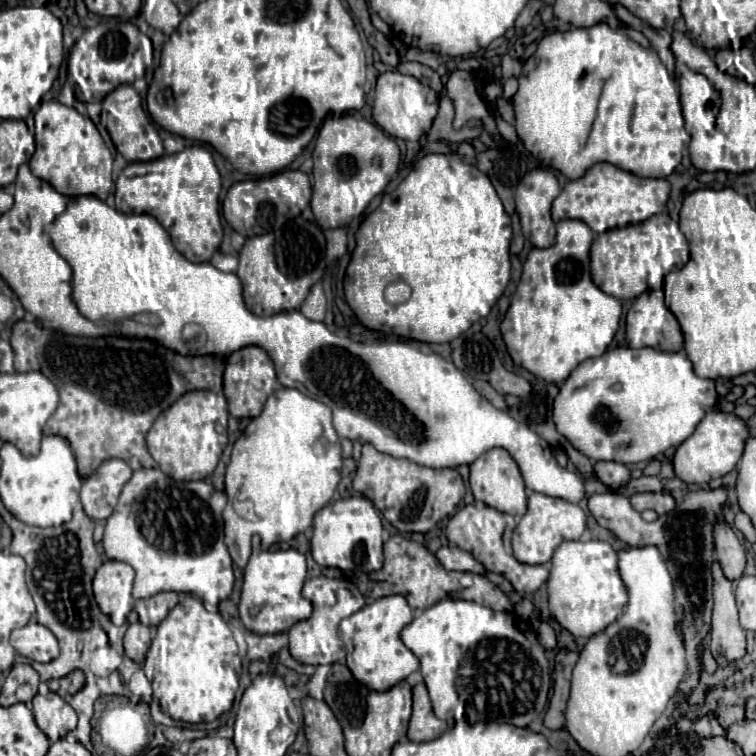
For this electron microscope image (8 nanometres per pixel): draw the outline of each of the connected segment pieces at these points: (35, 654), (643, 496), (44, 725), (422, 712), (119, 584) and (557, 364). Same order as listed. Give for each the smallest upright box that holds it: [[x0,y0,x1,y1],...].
[[10,619,58,663],[630,491,676,515],[32,693,76,743],[408,683,446,741],[94,561,134,625],[500,221,622,383]]

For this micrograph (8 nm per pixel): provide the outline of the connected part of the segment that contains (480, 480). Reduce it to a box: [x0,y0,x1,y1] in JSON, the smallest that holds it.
[470,449,526,517]

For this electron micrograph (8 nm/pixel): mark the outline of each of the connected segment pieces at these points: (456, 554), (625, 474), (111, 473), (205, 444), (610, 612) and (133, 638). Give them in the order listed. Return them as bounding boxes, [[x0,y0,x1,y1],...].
[[436,545,484,573],[594,461,630,489],[80,459,132,521],[146,391,228,481],[548,541,626,637],[124,621,150,663]]

